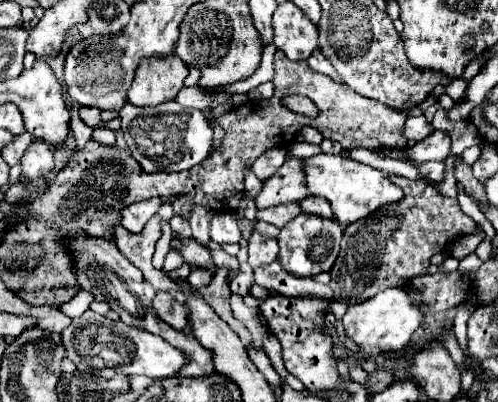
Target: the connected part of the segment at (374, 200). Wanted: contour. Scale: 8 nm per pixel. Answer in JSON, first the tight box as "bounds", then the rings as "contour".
{"bounds":[306,154,404,224],"contour":[[[330,154],[306,158],[306,180],[314,196],[322,196],[332,204],[332,210],[336,212],[336,220],[340,224],[352,224],[396,200],[402,200],[404,194],[400,186],[390,184],[384,172],[374,170],[352,158],[330,156]]]}

